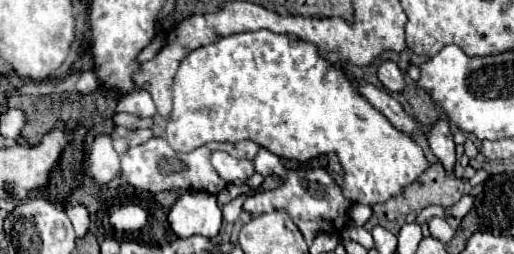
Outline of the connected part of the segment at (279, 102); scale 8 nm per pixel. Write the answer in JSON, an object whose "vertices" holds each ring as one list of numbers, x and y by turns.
{"vertices":[[269,29,229,35,189,53,175,75,173,111,165,133,175,151,193,151,209,141,249,139,283,159,309,161,317,155,335,153,345,169,343,195,353,203,365,205,375,205,399,195,405,185,413,183,427,169,421,147,411,137,397,131,381,111,361,97,357,83,345,69,327,61,317,45]]}

